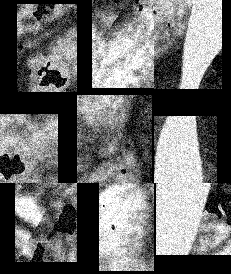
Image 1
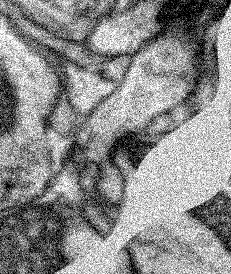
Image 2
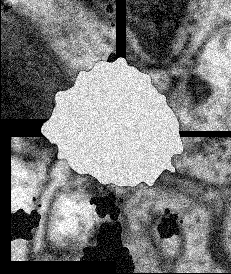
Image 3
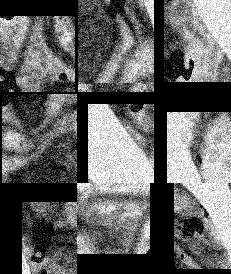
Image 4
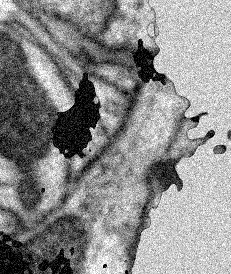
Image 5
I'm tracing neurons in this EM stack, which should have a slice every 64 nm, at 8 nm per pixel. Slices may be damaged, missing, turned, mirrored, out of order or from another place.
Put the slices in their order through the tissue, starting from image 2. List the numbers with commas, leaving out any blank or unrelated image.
2, 5, 4, 3, 1

